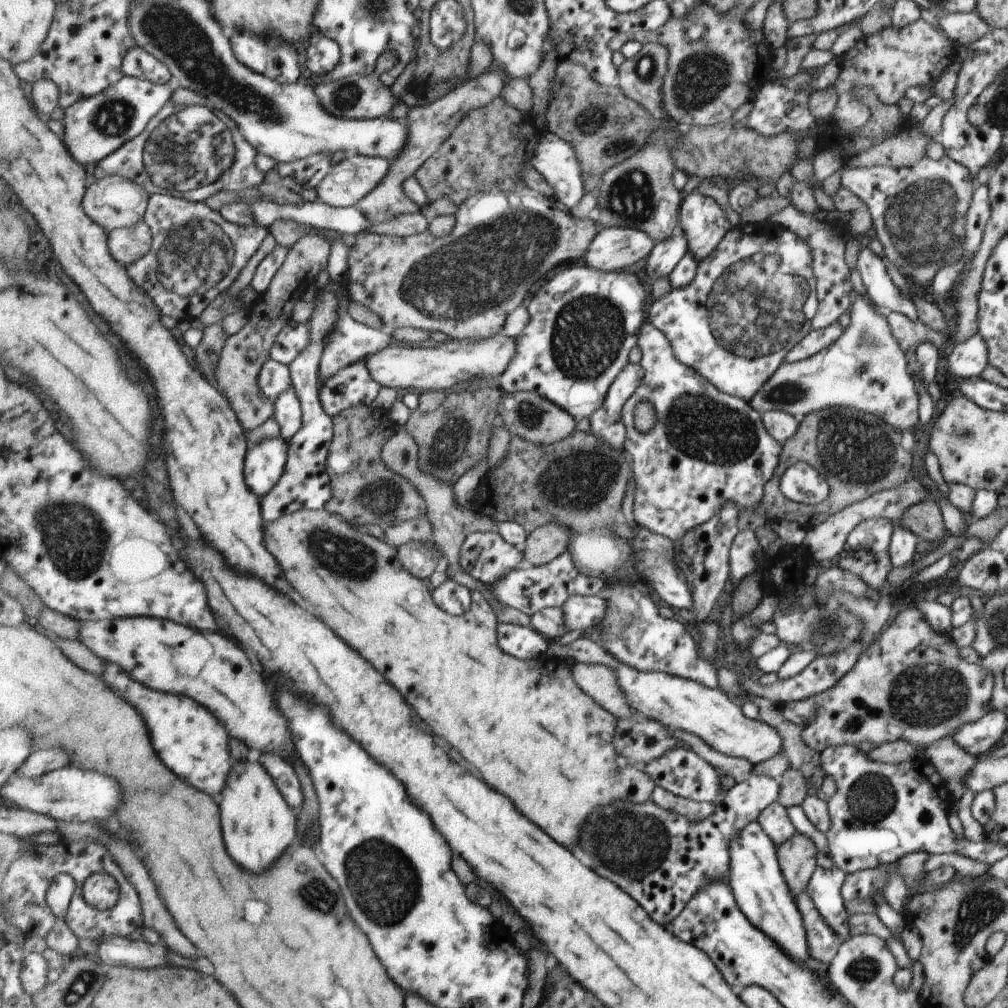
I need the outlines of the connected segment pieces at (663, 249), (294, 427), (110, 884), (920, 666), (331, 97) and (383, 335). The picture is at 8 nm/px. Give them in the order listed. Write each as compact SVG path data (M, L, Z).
M677 227L666 241L655 242L651 254L647 258L645 273L649 280L665 278L686 252L686 240Z
M294 387L277 397L274 402L274 417L280 424L280 436L288 442L304 426L303 405Z
M107 873L91 875L83 884L85 900L95 908L108 911L120 899L118 880Z
M907 604L893 613L870 644L863 645L855 664L831 688L800 701L786 702L779 707L780 713L787 722L802 728L801 740L818 753L827 747L857 745L861 740L880 745L905 739L913 746L925 748L945 735L953 736L957 728L976 722L989 712L995 686L993 673L977 663L963 660L959 648L949 634L931 630L916 607Z
M387 50L379 56L373 74L367 76L351 75L344 79L332 80L326 84L316 84L315 89L321 104L335 116L350 119L376 119L387 117L401 100L391 92L389 85L381 80L381 75L390 71L398 62L398 55L394 50Z
M344 293L339 295L338 298L338 319L336 320L336 327L332 328L332 331L326 336L324 354L322 356L320 366L320 386L324 385L324 382L335 373L338 373L342 368L353 364L354 362L360 361L363 357L369 357L377 353L379 350L386 349L391 342L391 332L385 328L377 330L363 324L362 322L356 321L348 311L350 306L349 296Z

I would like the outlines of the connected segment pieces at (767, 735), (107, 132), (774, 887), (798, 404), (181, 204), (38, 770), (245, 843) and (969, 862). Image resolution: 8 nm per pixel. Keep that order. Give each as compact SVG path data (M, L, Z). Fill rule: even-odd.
M581 637L568 645L561 643L561 640L552 641L547 657L561 658L561 660L572 658L574 663L604 664L614 668L621 688L626 692L628 703L633 710L641 711L670 730L695 735L709 748L725 756L747 759L753 766L782 752L783 739L780 733L759 718L745 717L741 713L740 703L721 690L705 688L697 681L685 680L671 674L641 672L617 660L617 657L603 647L598 638Z
M125 75L107 91L65 109L63 118L63 139L69 152L83 166L98 164L104 158L119 150L125 142L139 136L149 121L167 104L175 91L176 82L156 85L153 81Z
M757 820L743 828L732 840L728 850L731 870L728 872L727 885L732 891L737 908L755 928L767 934L793 961L804 962L809 968L818 972L821 966L808 948L803 918L800 916L799 908L783 873L779 872L780 866L777 866L778 860L775 860L775 846L771 841L772 839L760 827Z
M856 294L847 310L847 326L832 344L803 360L782 362L748 404L760 414L786 412L798 423L813 411L853 409L880 418L898 433L913 432L917 428L917 392L913 392L905 356L891 334L886 313L870 302L867 295Z
M150 195L148 209L144 214L145 222L151 227L154 241L151 250L138 261L128 266L128 273L139 286L142 286L155 300L163 315L175 318L178 322L199 318L199 314L220 294L225 293L239 278L243 268L261 248L270 229L261 225L240 225L226 220L219 212L214 211L201 201L189 201L174 198L170 195ZM194 293L204 294L207 304L191 304Z
M37 750L33 752L33 756L28 756L28 759L17 769L16 774L37 778L67 764L69 764L69 754L65 754L63 750Z
M237 762L237 768L231 768L221 800L221 820L229 854L241 866L257 874L271 868L291 844L300 843L295 842L301 838L297 811L285 800L284 793L279 792L261 762Z
M941 853L929 855L925 859L924 872L929 872L938 866L951 866L960 879L978 879L986 872L989 865L984 865L957 853Z

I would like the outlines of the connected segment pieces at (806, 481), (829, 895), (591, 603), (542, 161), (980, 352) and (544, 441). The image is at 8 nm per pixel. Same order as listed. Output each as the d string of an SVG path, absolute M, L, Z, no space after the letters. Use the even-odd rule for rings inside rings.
M796 462L779 473L778 490L787 500L815 506L828 495L828 483L811 465Z
M817 851L816 870L812 872L807 884L807 895L813 901L817 912L835 931L840 940L849 938L849 925L840 886L847 873L837 869L834 862Z
M572 596L562 606L566 614L567 632L597 628L606 617L609 607L610 604L605 596Z
M548 131L542 135L531 164L555 189L555 198L570 210L574 209L586 195L576 152L557 133Z
M972 334L968 339L959 341L949 353L947 368L955 380L979 376L988 361L988 346L982 336Z
M521 391L505 394L500 406L500 420L512 434L522 436L525 440L538 445L549 446L560 443L576 430L577 420L571 413L537 392Z

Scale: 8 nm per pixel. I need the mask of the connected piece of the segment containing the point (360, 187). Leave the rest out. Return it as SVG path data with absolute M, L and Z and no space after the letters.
M346 156L316 188L318 200L334 207L355 207L384 182L391 164L381 157Z

